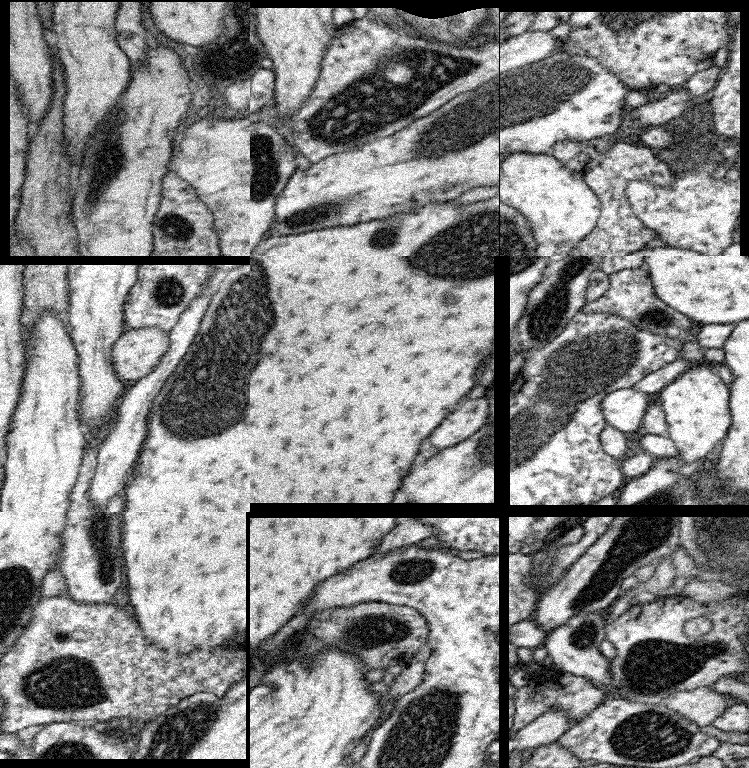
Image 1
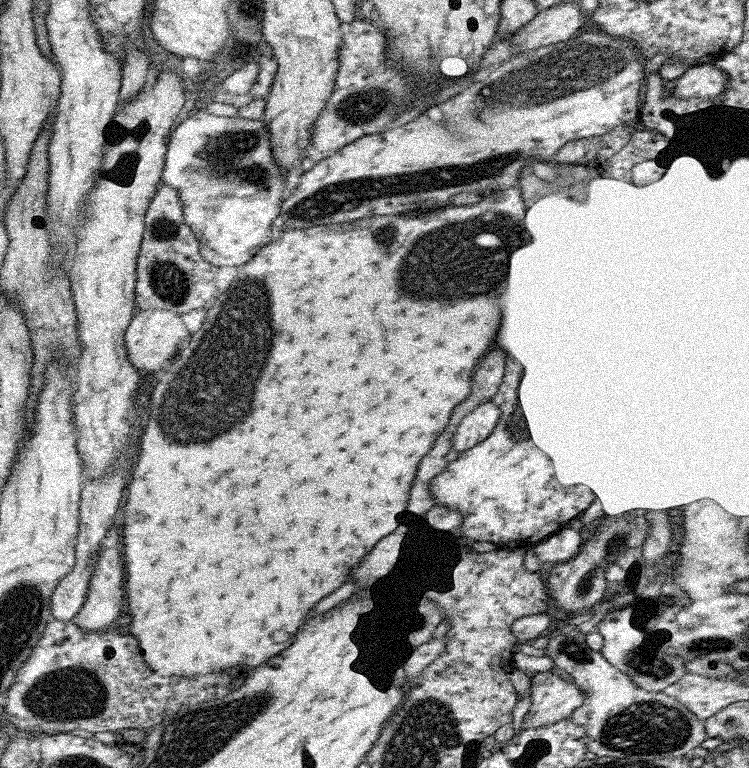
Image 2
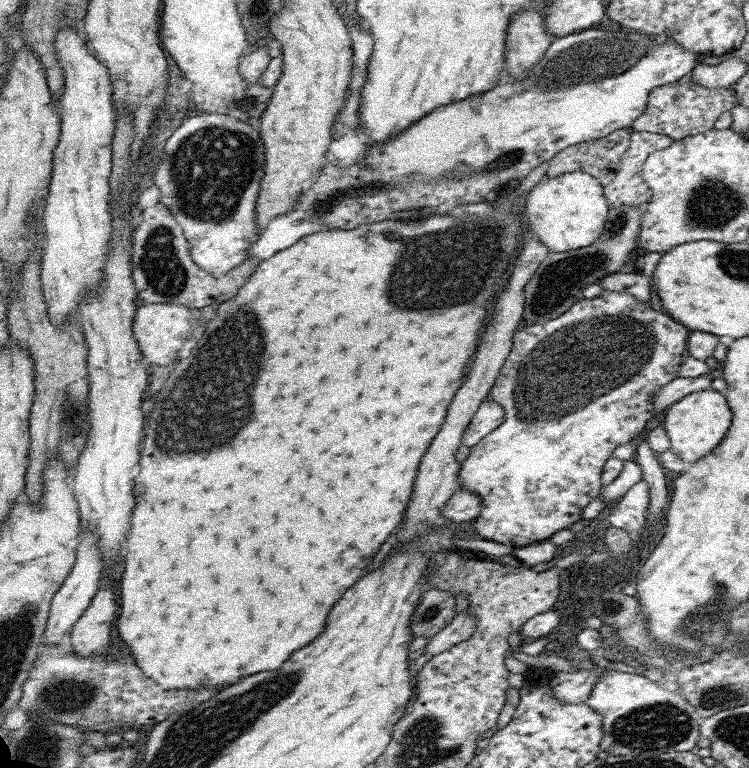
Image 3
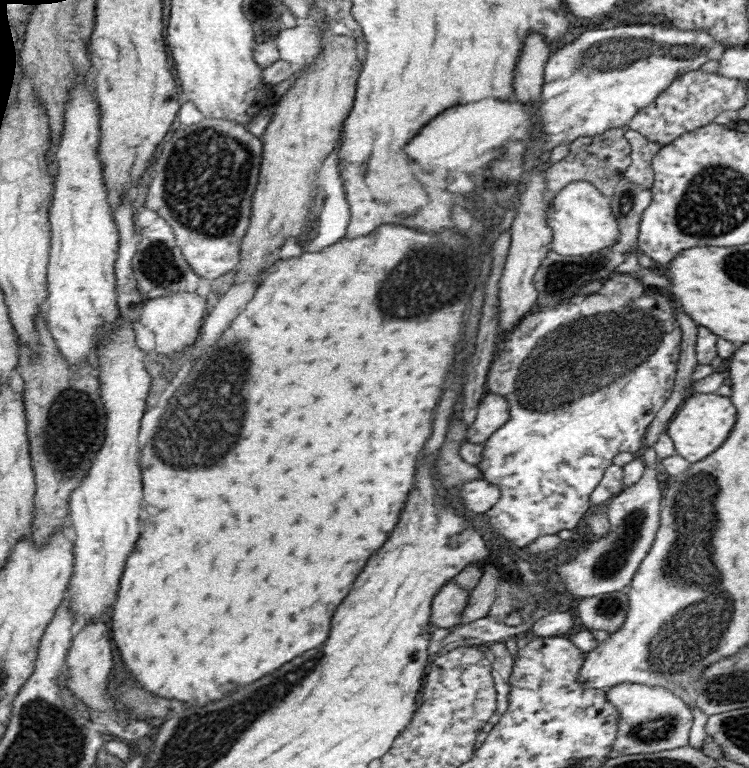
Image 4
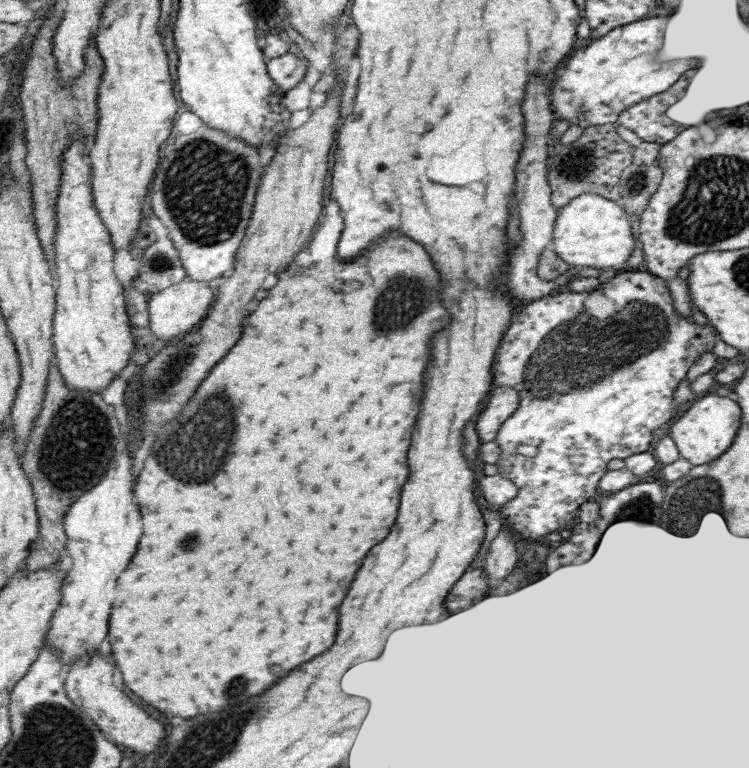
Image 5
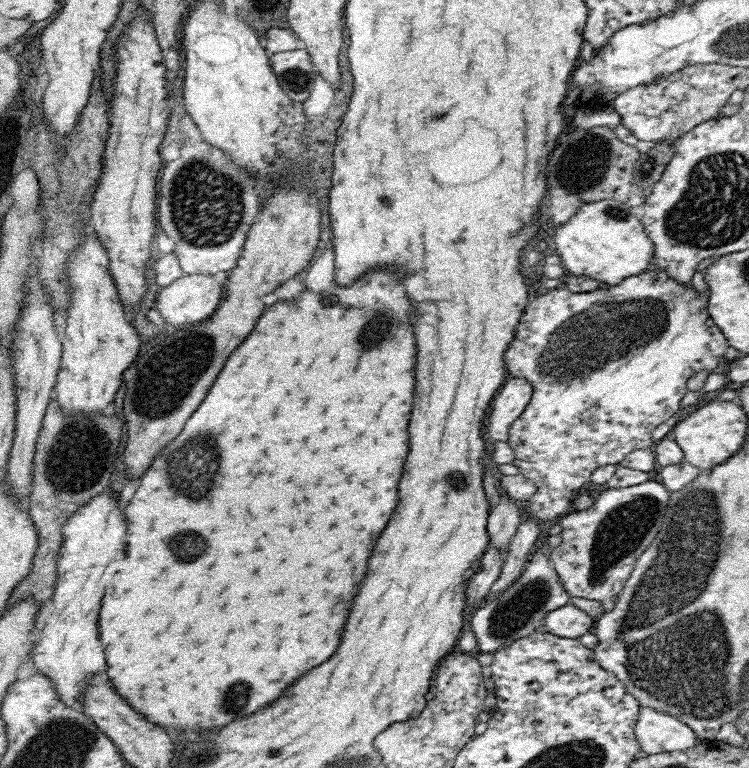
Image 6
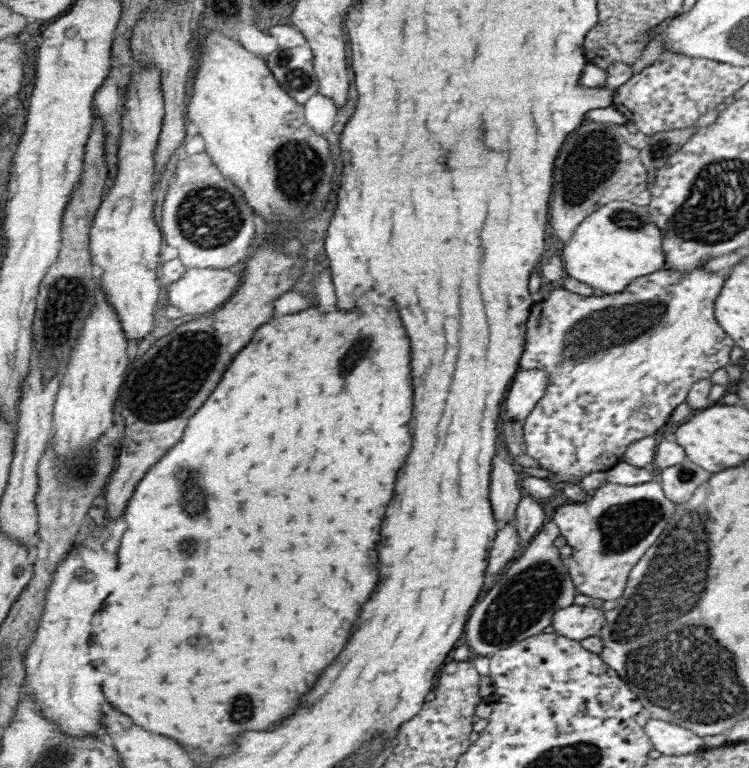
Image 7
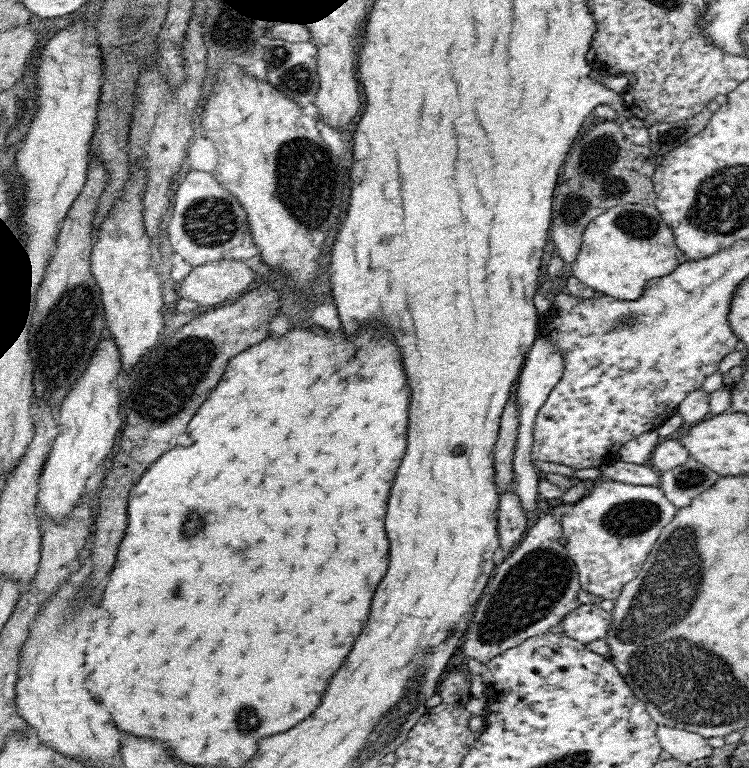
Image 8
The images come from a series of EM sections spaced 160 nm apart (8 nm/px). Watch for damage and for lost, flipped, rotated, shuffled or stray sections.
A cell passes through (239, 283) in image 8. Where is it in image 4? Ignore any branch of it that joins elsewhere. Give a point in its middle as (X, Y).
(177, 320)

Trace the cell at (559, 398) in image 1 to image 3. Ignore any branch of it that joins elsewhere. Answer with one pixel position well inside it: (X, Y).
(571, 396)

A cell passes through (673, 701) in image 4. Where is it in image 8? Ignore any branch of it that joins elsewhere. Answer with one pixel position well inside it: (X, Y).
(686, 746)

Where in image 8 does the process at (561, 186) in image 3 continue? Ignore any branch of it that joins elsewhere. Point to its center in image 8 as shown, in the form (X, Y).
(623, 250)

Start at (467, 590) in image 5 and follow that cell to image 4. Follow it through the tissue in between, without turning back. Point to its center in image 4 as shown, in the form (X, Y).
(451, 604)

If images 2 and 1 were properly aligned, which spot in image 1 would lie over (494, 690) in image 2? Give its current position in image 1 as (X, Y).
(493, 696)

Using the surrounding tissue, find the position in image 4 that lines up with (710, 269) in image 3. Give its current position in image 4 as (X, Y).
(710, 269)

